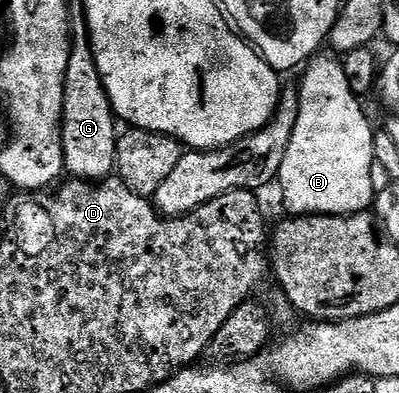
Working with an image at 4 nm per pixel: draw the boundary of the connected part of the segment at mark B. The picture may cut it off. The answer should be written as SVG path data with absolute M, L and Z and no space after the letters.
M317 54L308 61L303 69L304 77L298 83L298 91L300 94L300 117L298 118L298 126L294 126L293 137L290 138L289 148L286 150L285 161L282 162L280 175L278 177L278 185L284 191L284 204L288 207L287 215L293 216L352 216L355 212L366 212L373 207L376 199L374 186L370 182L371 164L376 162L374 154L374 142L376 141L376 132L372 124L368 121L368 116L364 113L361 97L354 94L354 90L350 90L350 82L346 78L346 70L343 63L335 55Z

